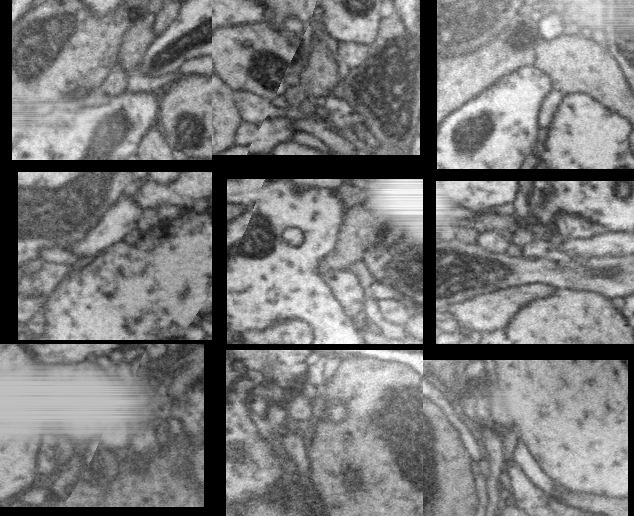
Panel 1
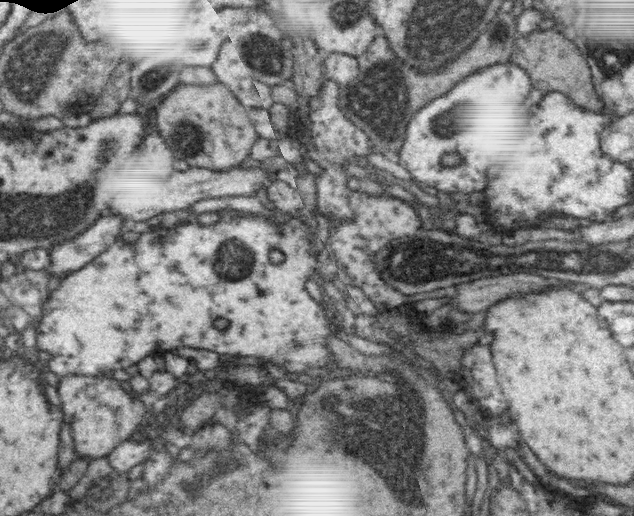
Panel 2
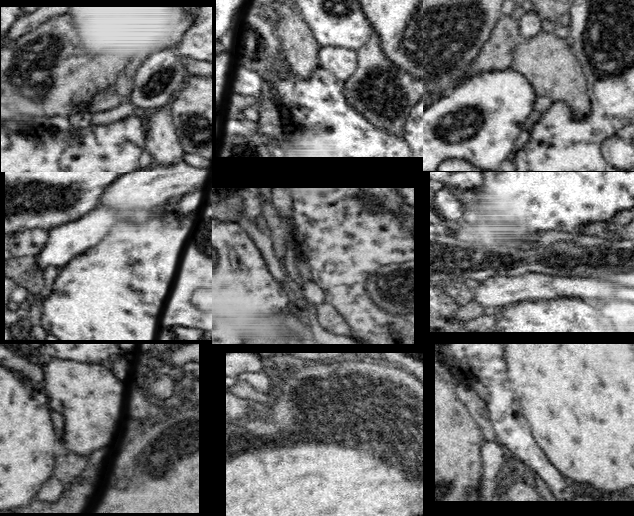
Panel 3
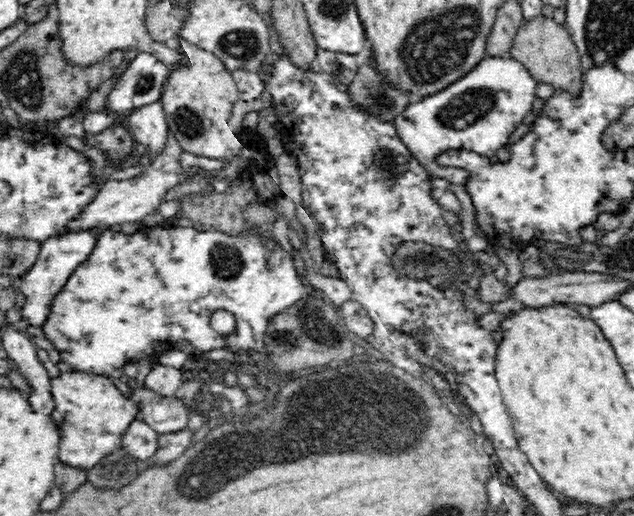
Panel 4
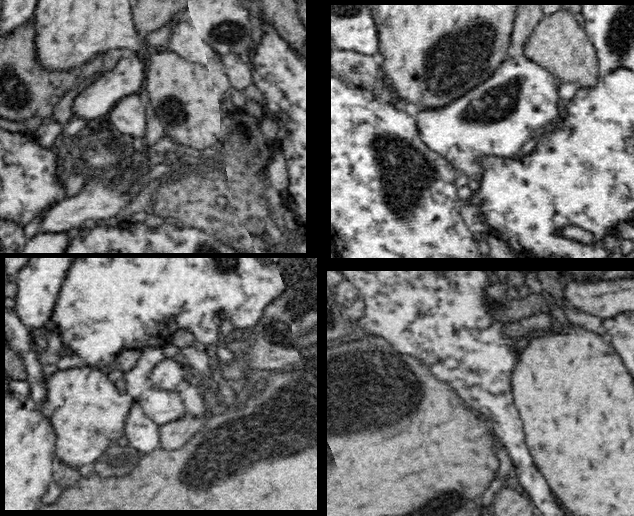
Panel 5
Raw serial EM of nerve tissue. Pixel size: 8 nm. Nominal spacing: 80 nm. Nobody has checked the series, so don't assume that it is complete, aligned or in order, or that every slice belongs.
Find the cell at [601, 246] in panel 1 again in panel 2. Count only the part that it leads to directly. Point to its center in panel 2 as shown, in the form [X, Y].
[625, 228]

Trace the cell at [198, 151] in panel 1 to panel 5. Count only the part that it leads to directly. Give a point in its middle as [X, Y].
[195, 106]

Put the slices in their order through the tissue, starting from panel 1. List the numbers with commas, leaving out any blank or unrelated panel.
1, 2, 3, 4, 5

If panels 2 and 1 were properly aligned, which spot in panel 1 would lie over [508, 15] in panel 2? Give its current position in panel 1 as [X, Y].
[534, 14]

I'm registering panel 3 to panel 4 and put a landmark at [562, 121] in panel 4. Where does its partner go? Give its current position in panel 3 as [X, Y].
[566, 130]

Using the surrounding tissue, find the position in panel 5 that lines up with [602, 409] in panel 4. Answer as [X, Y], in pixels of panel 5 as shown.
[616, 420]

